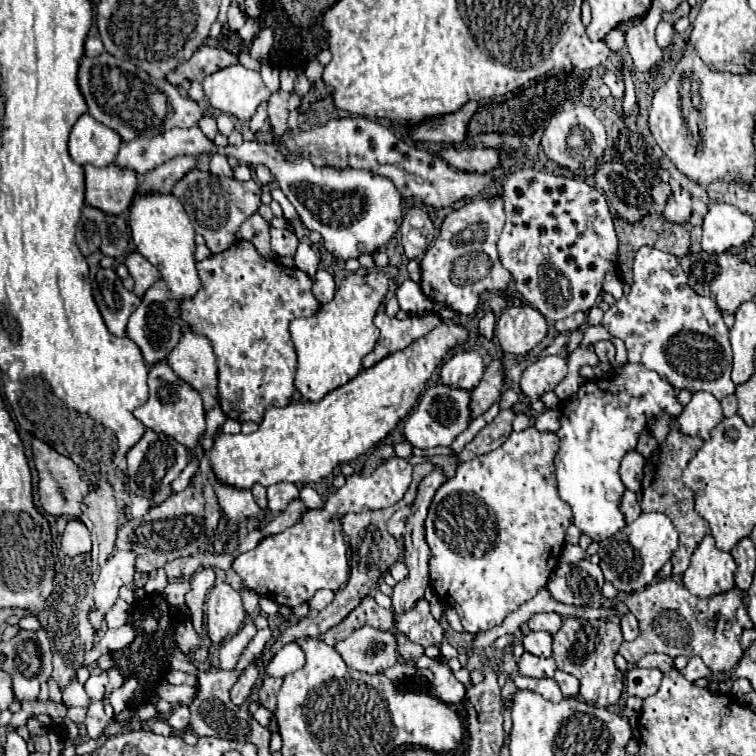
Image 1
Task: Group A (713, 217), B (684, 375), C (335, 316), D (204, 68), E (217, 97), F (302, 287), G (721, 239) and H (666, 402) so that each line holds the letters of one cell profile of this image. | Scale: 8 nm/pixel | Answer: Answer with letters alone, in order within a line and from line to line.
A G
B
C
D
E
F
H

